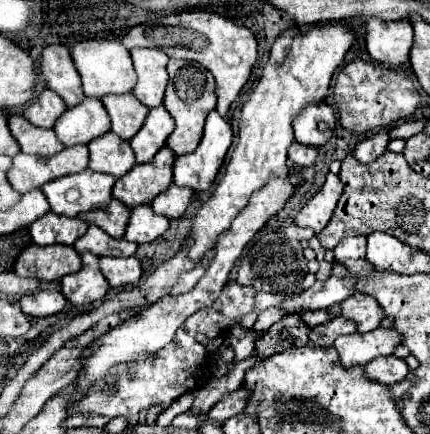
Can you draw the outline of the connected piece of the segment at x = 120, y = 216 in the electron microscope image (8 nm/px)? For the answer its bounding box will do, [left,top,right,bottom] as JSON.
[78,198,130,238]

